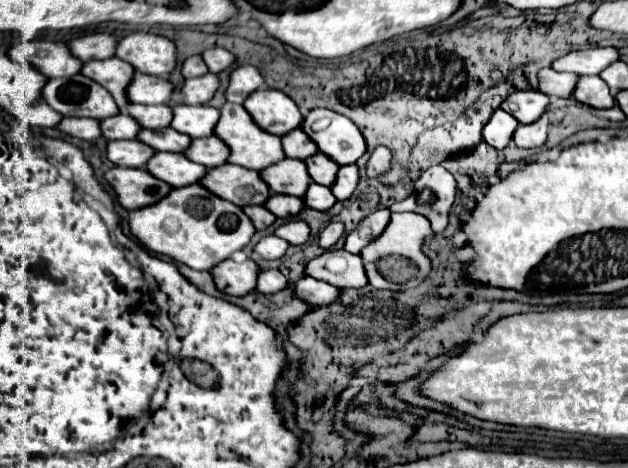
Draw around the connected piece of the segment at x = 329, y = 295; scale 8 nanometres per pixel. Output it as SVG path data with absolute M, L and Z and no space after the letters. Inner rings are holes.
M303 276L301 280L297 280L293 288L295 288L295 296L311 306L331 304L339 296L337 288L333 288L331 284L319 282L319 280L311 280L311 276Z

